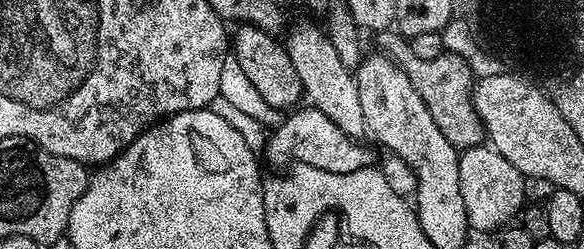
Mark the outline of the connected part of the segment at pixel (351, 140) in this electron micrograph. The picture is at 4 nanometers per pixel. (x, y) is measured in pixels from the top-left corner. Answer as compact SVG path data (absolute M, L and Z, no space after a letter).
M301 106L290 111L276 128L268 133L263 156L273 164L292 166L296 163L315 166L331 174L351 174L360 168L368 168L374 163L373 156L361 145L360 139L343 134L327 114L318 108Z

